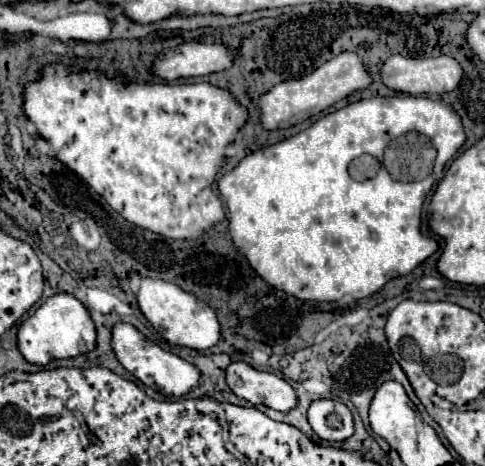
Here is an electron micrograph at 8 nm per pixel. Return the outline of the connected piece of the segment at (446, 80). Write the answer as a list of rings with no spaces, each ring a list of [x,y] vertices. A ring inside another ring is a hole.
[[[400,54],[390,56],[382,66],[382,80],[390,90],[398,90],[404,94],[444,94],[454,90],[462,82],[464,70],[452,56],[440,54],[434,58],[404,58]]]

